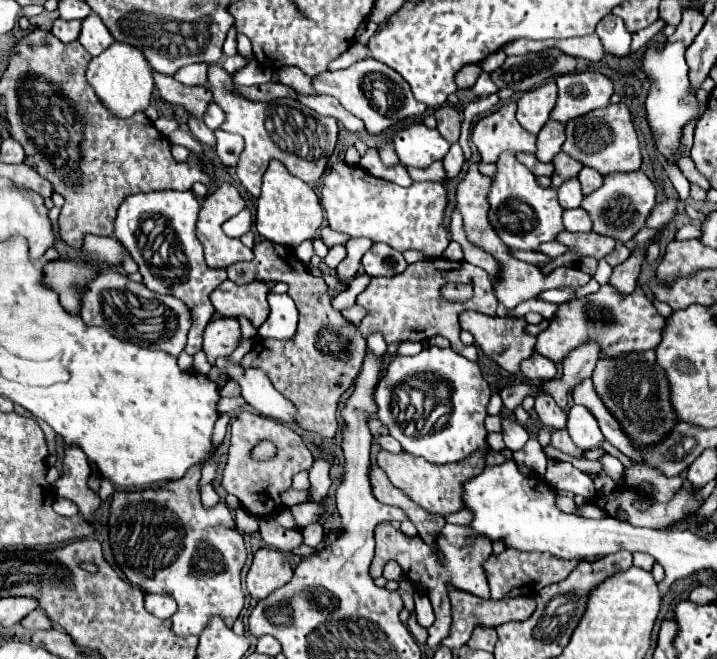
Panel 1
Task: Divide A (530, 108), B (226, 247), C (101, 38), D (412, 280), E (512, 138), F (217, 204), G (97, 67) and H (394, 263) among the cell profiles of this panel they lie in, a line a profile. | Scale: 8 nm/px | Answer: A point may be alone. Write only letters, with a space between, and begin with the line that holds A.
A
B F
C
D
E
G
H

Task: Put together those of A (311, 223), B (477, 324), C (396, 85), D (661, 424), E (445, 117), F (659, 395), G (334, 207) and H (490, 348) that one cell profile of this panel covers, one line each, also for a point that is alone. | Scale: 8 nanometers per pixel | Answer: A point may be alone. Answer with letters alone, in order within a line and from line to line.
A
B H
C
D F
E
G

